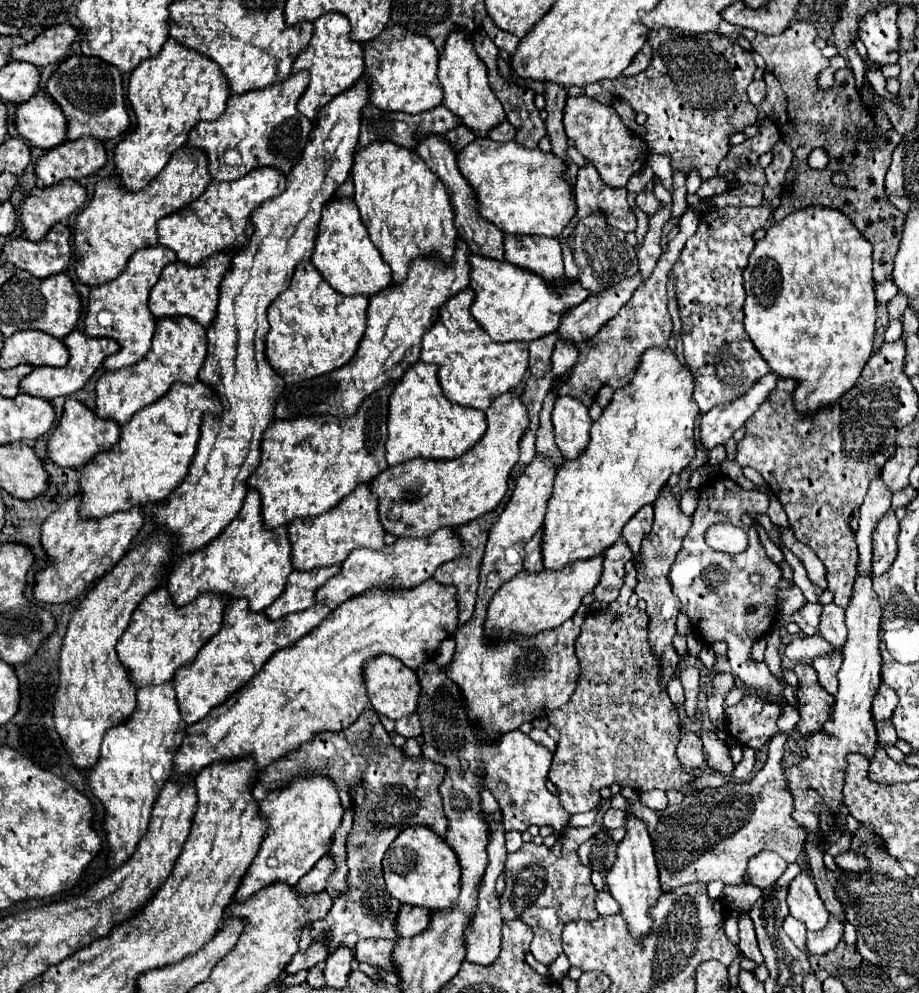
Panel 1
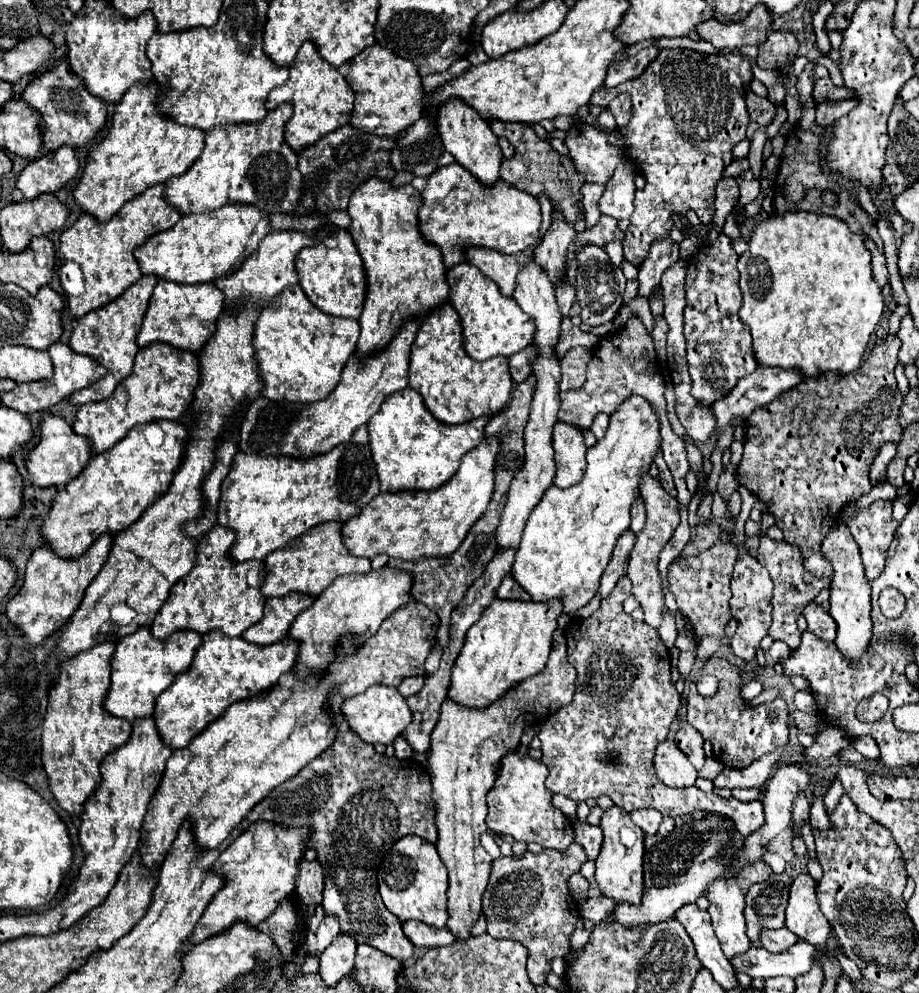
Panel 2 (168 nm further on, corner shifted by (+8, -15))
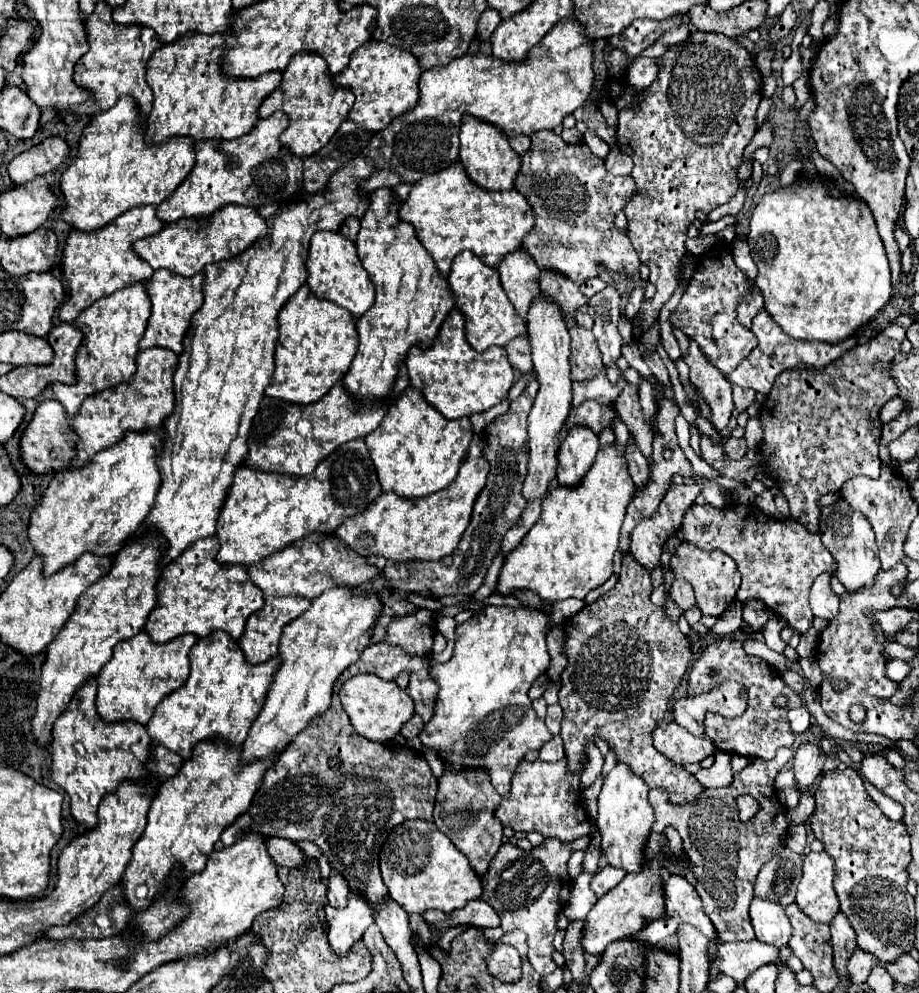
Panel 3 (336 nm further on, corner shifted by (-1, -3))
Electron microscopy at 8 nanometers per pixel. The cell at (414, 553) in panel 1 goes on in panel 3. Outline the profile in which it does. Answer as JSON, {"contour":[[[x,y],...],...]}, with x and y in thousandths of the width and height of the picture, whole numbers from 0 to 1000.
{"contour":[[[362,592],[362,594],[354,594],[347,602],[338,606],[338,612],[330,620],[325,620],[323,624],[319,624],[317,628],[308,632],[306,647],[304,647],[306,667],[304,667],[301,677],[297,679],[297,689],[291,695],[288,709],[282,721],[275,725],[269,745],[264,747],[262,765],[277,767],[277,765],[286,765],[297,759],[306,759],[321,745],[321,741],[336,731],[341,723],[349,721],[358,713],[362,687],[373,675],[378,675],[393,661],[395,653],[402,651],[404,632],[410,620],[415,618],[415,612],[417,610],[412,606],[412,598],[395,600],[391,598],[391,592]]]}

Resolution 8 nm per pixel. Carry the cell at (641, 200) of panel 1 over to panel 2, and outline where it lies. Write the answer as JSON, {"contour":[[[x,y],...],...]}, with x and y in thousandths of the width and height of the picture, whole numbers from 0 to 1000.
{"contour":[[[733,48],[733,50],[718,50],[716,56],[707,62],[707,66],[701,70],[699,77],[694,77],[692,81],[686,81],[681,83],[679,87],[675,87],[675,91],[681,91],[686,97],[688,97],[688,109],[690,109],[690,115],[688,115],[688,121],[681,129],[675,129],[675,133],[681,137],[681,153],[683,157],[692,163],[692,169],[694,173],[703,179],[703,189],[692,193],[692,199],[690,199],[690,216],[686,218],[686,228],[681,232],[681,242],[679,242],[679,260],[683,260],[690,268],[694,268],[703,258],[705,258],[705,250],[707,246],[712,244],[712,240],[716,238],[725,238],[729,236],[729,230],[731,230],[731,216],[744,216],[749,209],[755,209],[760,220],[770,226],[775,222],[775,216],[777,216],[777,209],[773,207],[777,203],[777,187],[779,183],[783,181],[786,177],[786,171],[797,163],[797,147],[803,145],[805,141],[812,139],[812,127],[816,123],[814,119],[814,113],[812,113],[812,105],[810,105],[810,87],[818,81],[818,70],[816,70],[816,62],[812,56],[803,54],[803,52],[783,52],[783,54],[762,54],[757,50],[746,50],[746,48]]]}

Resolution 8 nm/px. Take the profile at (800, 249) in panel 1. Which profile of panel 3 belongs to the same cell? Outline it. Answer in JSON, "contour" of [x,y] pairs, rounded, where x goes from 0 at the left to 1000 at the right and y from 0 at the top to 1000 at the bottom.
{"contour":[[[898,179],[867,181],[861,187],[837,193],[822,207],[813,246],[826,270],[824,288],[828,290],[832,312],[845,326],[867,342],[915,344],[943,328],[970,300],[970,274],[963,250],[954,236],[948,209],[926,195],[904,197],[909,185]]]}

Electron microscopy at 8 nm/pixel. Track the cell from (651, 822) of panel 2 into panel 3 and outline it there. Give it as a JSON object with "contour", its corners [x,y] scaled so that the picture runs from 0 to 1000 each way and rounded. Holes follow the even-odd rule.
{"contour":[[[850,753],[841,765],[819,765],[806,777],[798,779],[798,788],[789,794],[767,794],[750,810],[728,808],[721,794],[706,796],[706,810],[713,820],[711,838],[721,840],[726,832],[734,834],[743,844],[743,854],[758,884],[756,896],[765,908],[765,916],[778,933],[780,951],[819,947],[819,933],[815,931],[815,906],[819,904],[819,890],[828,870],[848,860],[856,846],[856,814],[845,806],[843,781],[863,763],[861,753]],[[815,800],[826,808],[826,818],[815,828],[804,826],[802,802]]]}

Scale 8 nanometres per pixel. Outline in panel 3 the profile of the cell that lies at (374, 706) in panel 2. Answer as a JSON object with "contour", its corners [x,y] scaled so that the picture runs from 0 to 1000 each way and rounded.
{"contour":[[[391,679],[391,681],[380,683],[371,691],[369,703],[388,739],[393,739],[395,743],[404,747],[421,747],[430,743],[436,731],[452,719],[449,705],[445,705],[445,701],[430,687],[415,685],[412,681],[406,681],[406,679]]]}

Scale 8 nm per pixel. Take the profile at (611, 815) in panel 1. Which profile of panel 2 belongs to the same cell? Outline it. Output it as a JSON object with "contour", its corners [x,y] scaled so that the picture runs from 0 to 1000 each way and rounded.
{"contour":[[[625,828],[622,834],[625,834],[627,848],[638,854],[640,864],[649,864],[653,860],[653,854],[655,854],[655,844],[657,844],[655,834],[653,832],[640,832],[633,828]]]}

